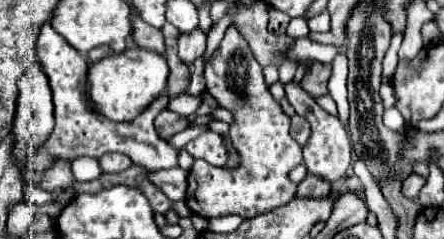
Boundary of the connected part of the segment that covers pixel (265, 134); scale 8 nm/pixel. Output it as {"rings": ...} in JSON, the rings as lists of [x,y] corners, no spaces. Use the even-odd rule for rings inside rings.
{"rings":[[[233,26],[225,30],[217,54],[213,52],[209,64],[213,68],[213,82],[207,84],[207,92],[219,106],[233,110],[235,116],[229,136],[239,154],[239,166],[231,172],[221,172],[221,168],[209,166],[205,160],[195,160],[187,178],[187,206],[201,218],[227,214],[253,218],[291,202],[297,196],[297,184],[289,180],[289,172],[303,162],[301,146],[289,136],[289,116],[283,114],[279,102],[271,96],[261,66]]]}

